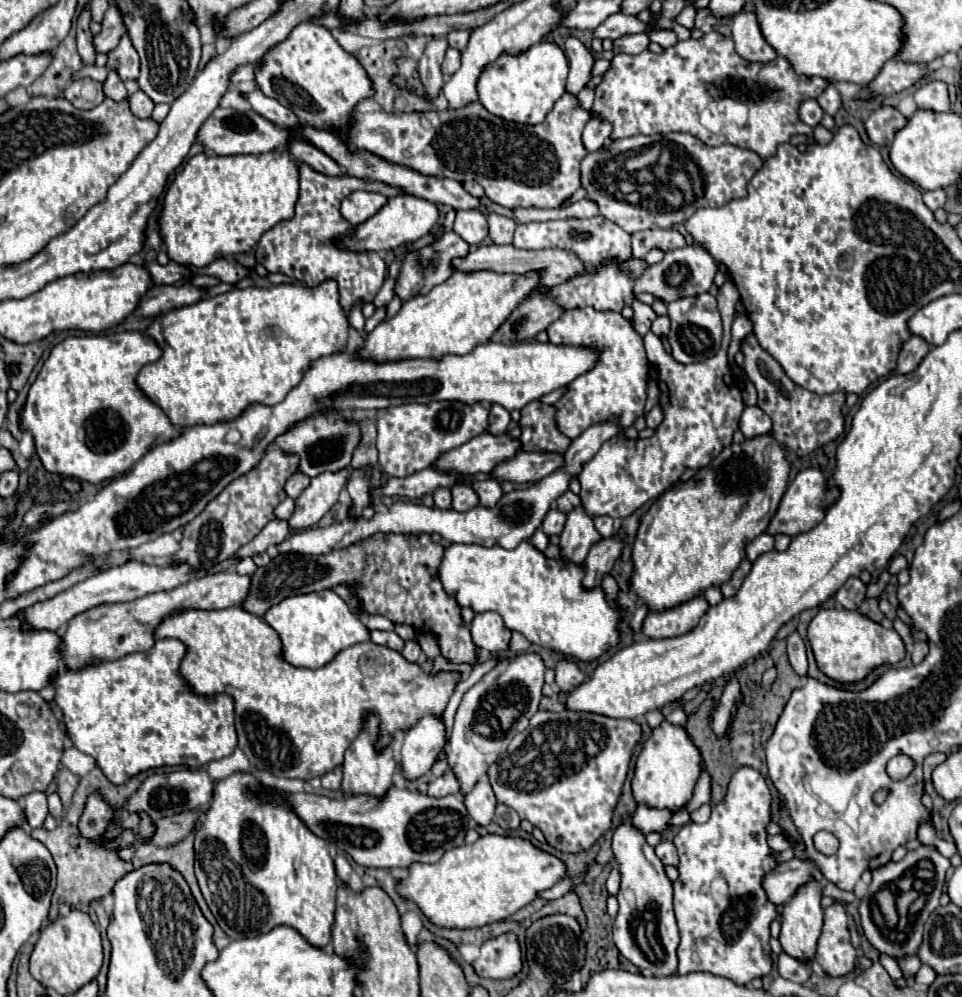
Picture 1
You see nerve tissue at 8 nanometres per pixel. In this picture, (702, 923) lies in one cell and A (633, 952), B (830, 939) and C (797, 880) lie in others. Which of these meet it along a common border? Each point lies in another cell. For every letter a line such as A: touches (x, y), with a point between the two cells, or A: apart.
A: touches (677, 927)
B: apart
C: touches (764, 887)

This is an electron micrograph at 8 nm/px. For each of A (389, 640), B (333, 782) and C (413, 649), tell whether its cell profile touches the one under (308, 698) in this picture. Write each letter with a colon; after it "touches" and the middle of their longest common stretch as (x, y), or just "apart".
A: touches (384, 646)
B: touches (331, 768)
C: touches (407, 660)

